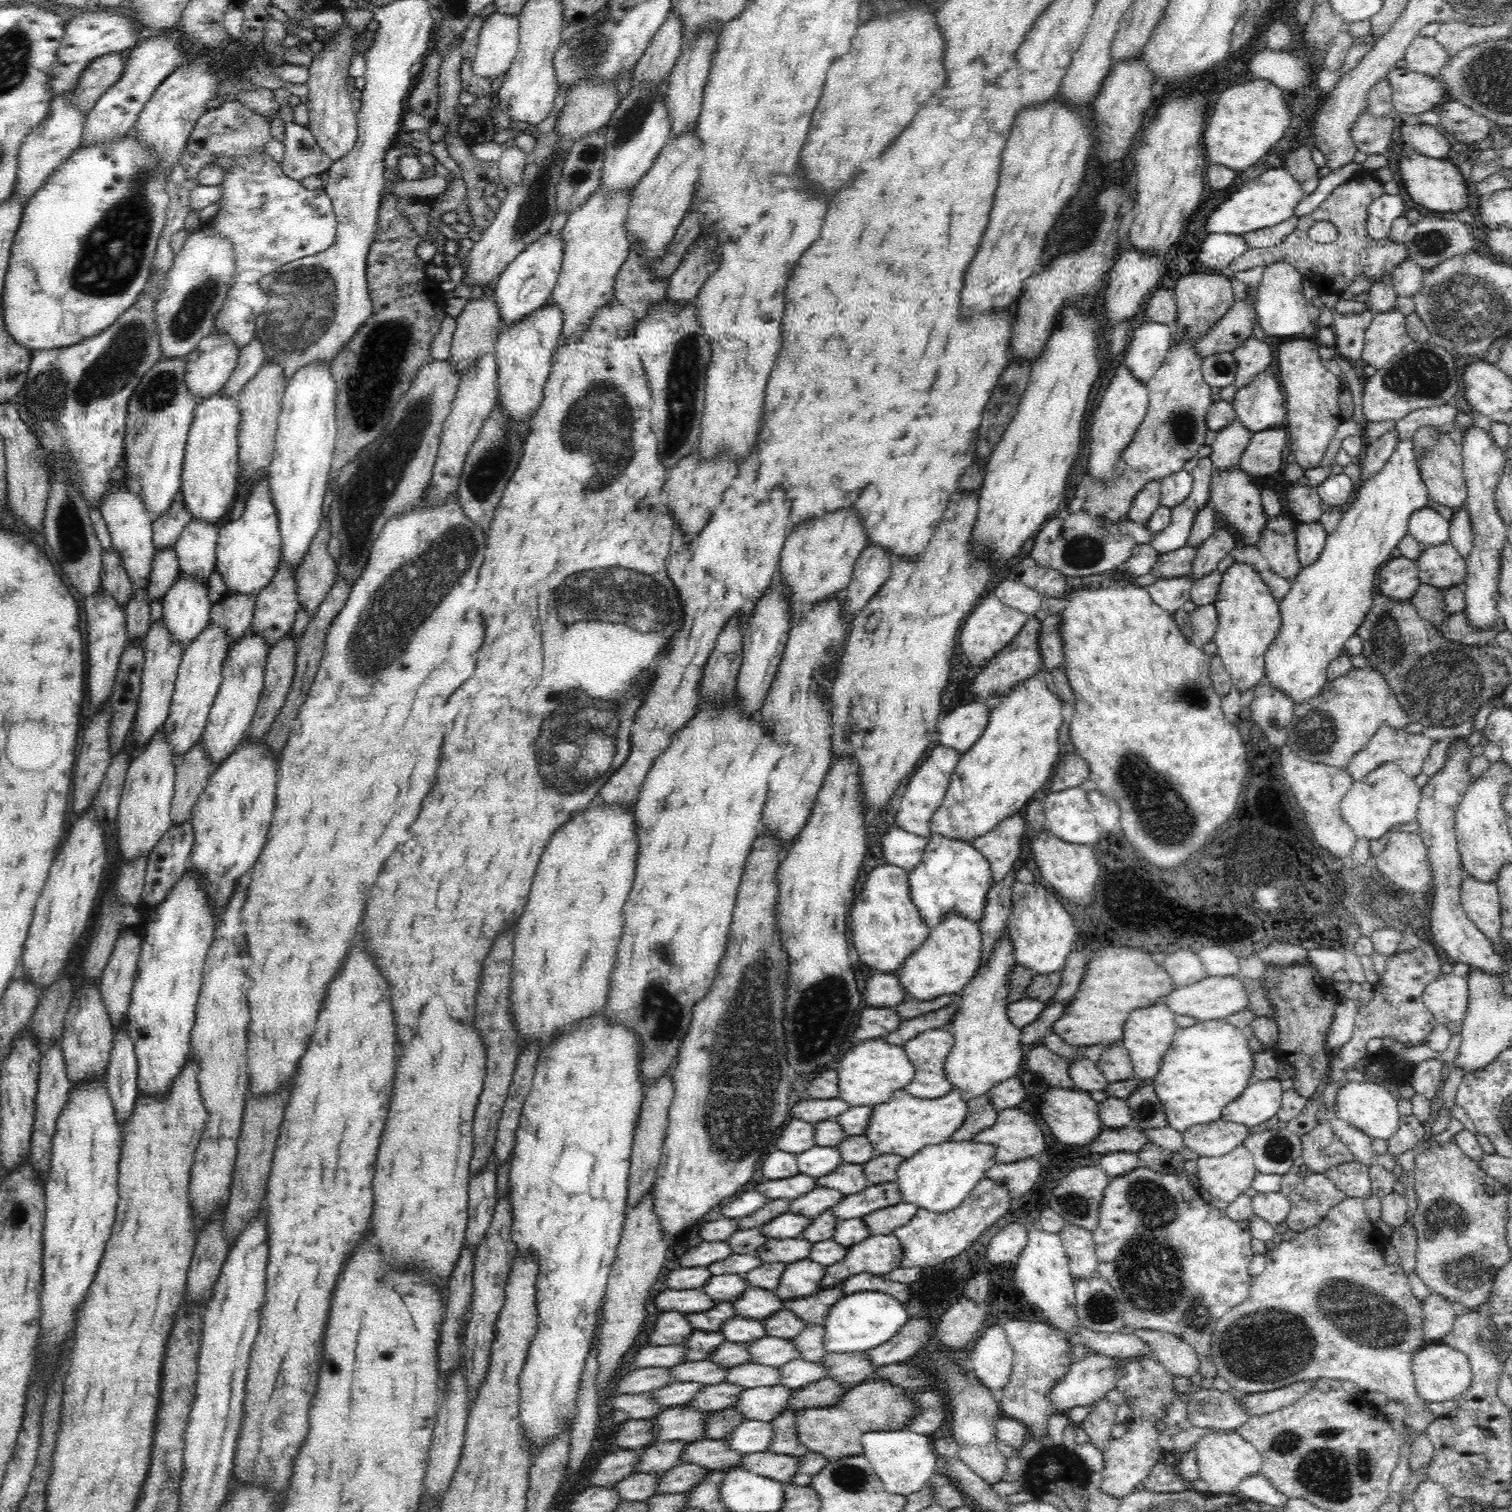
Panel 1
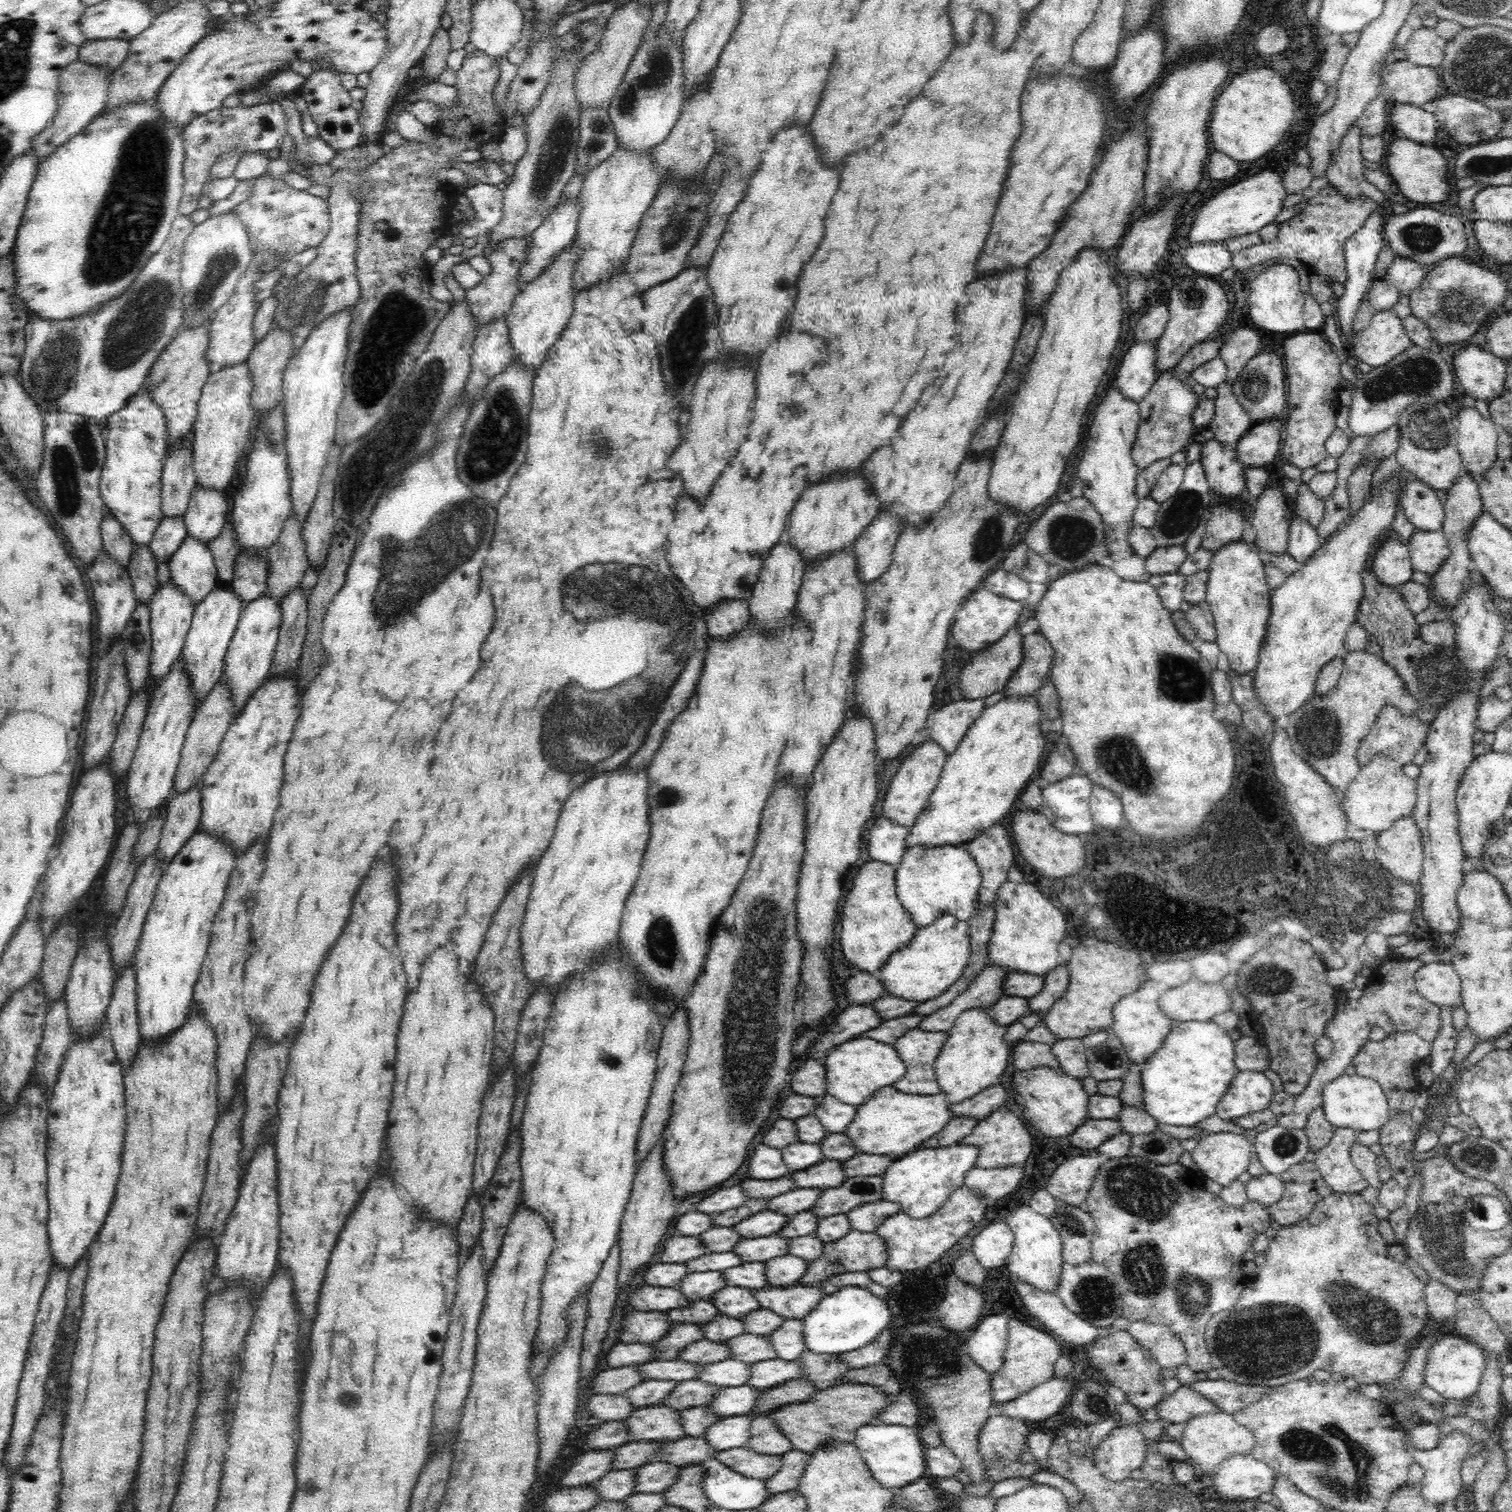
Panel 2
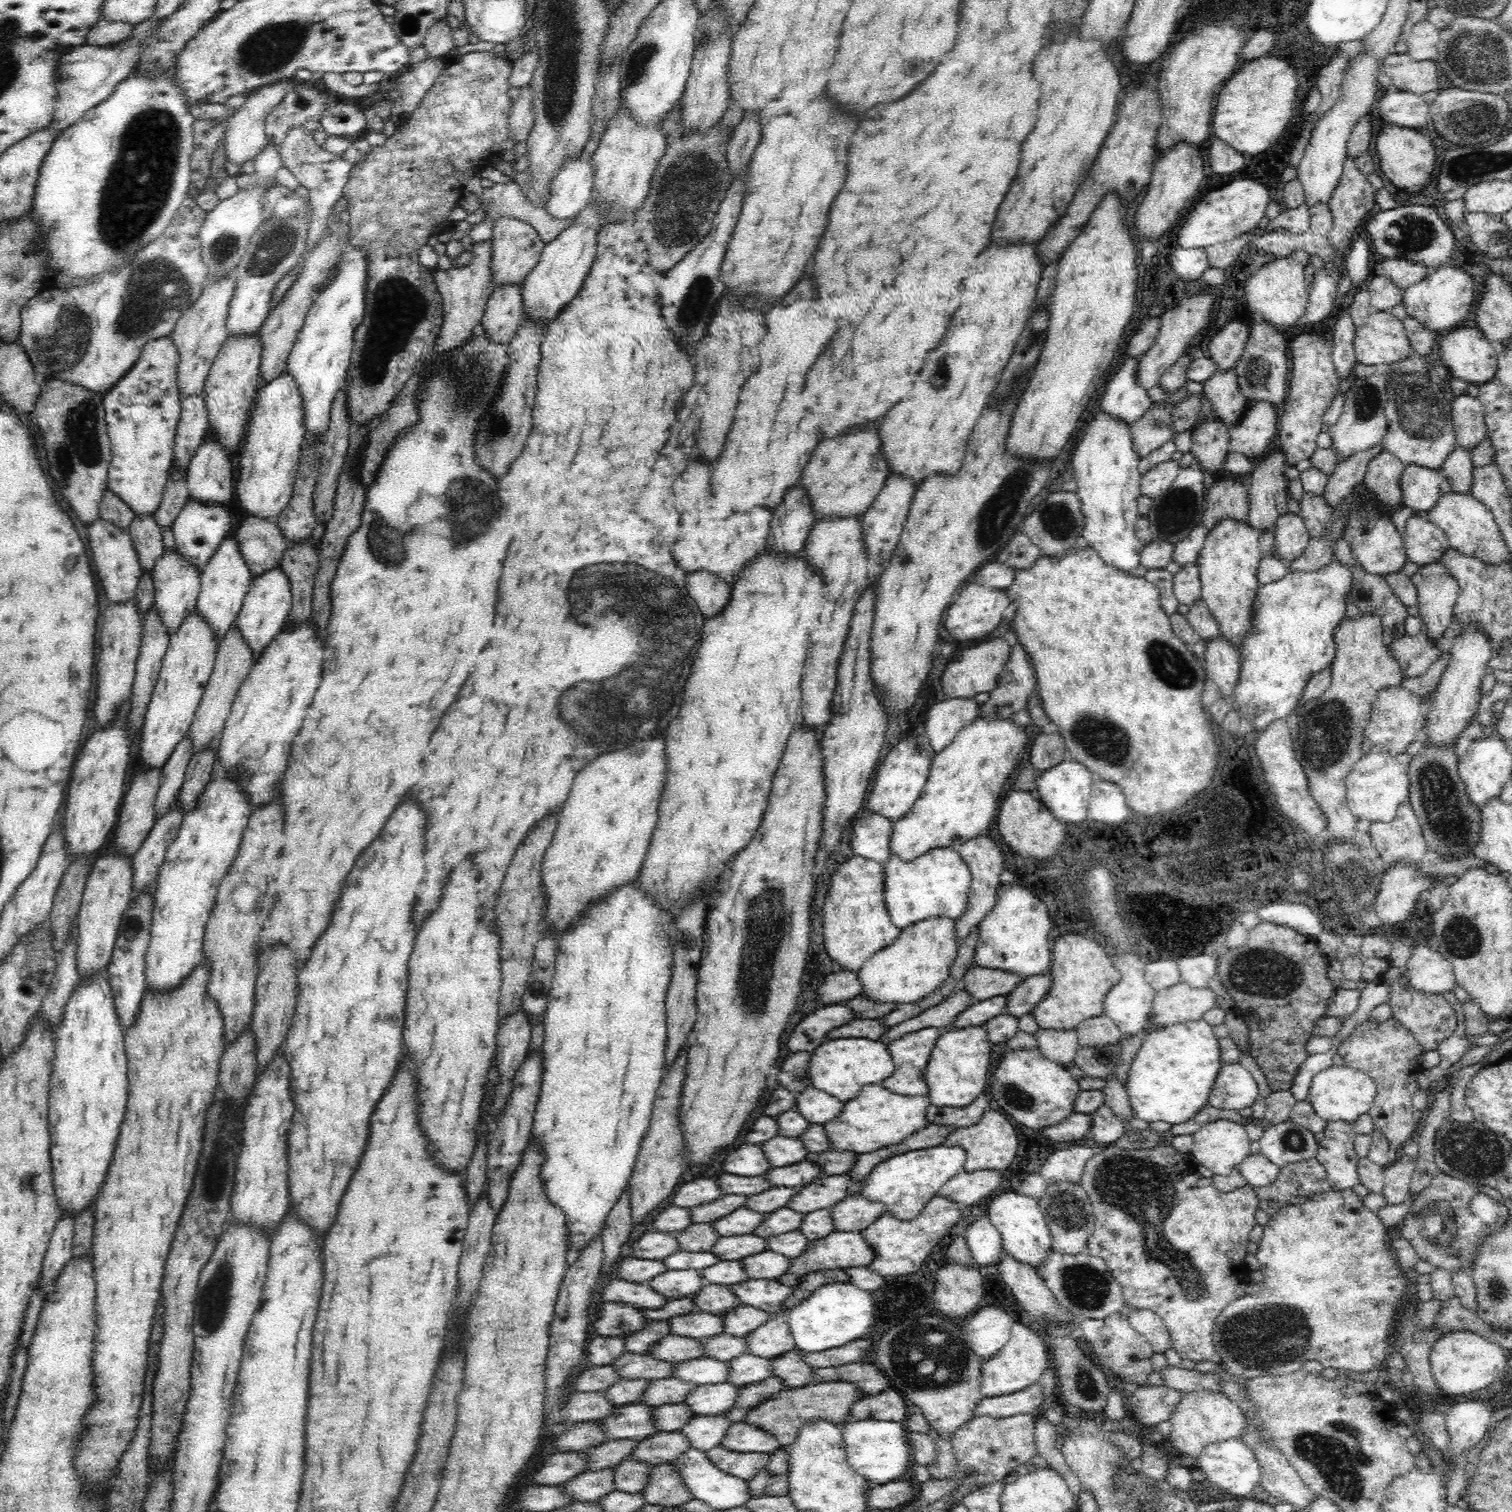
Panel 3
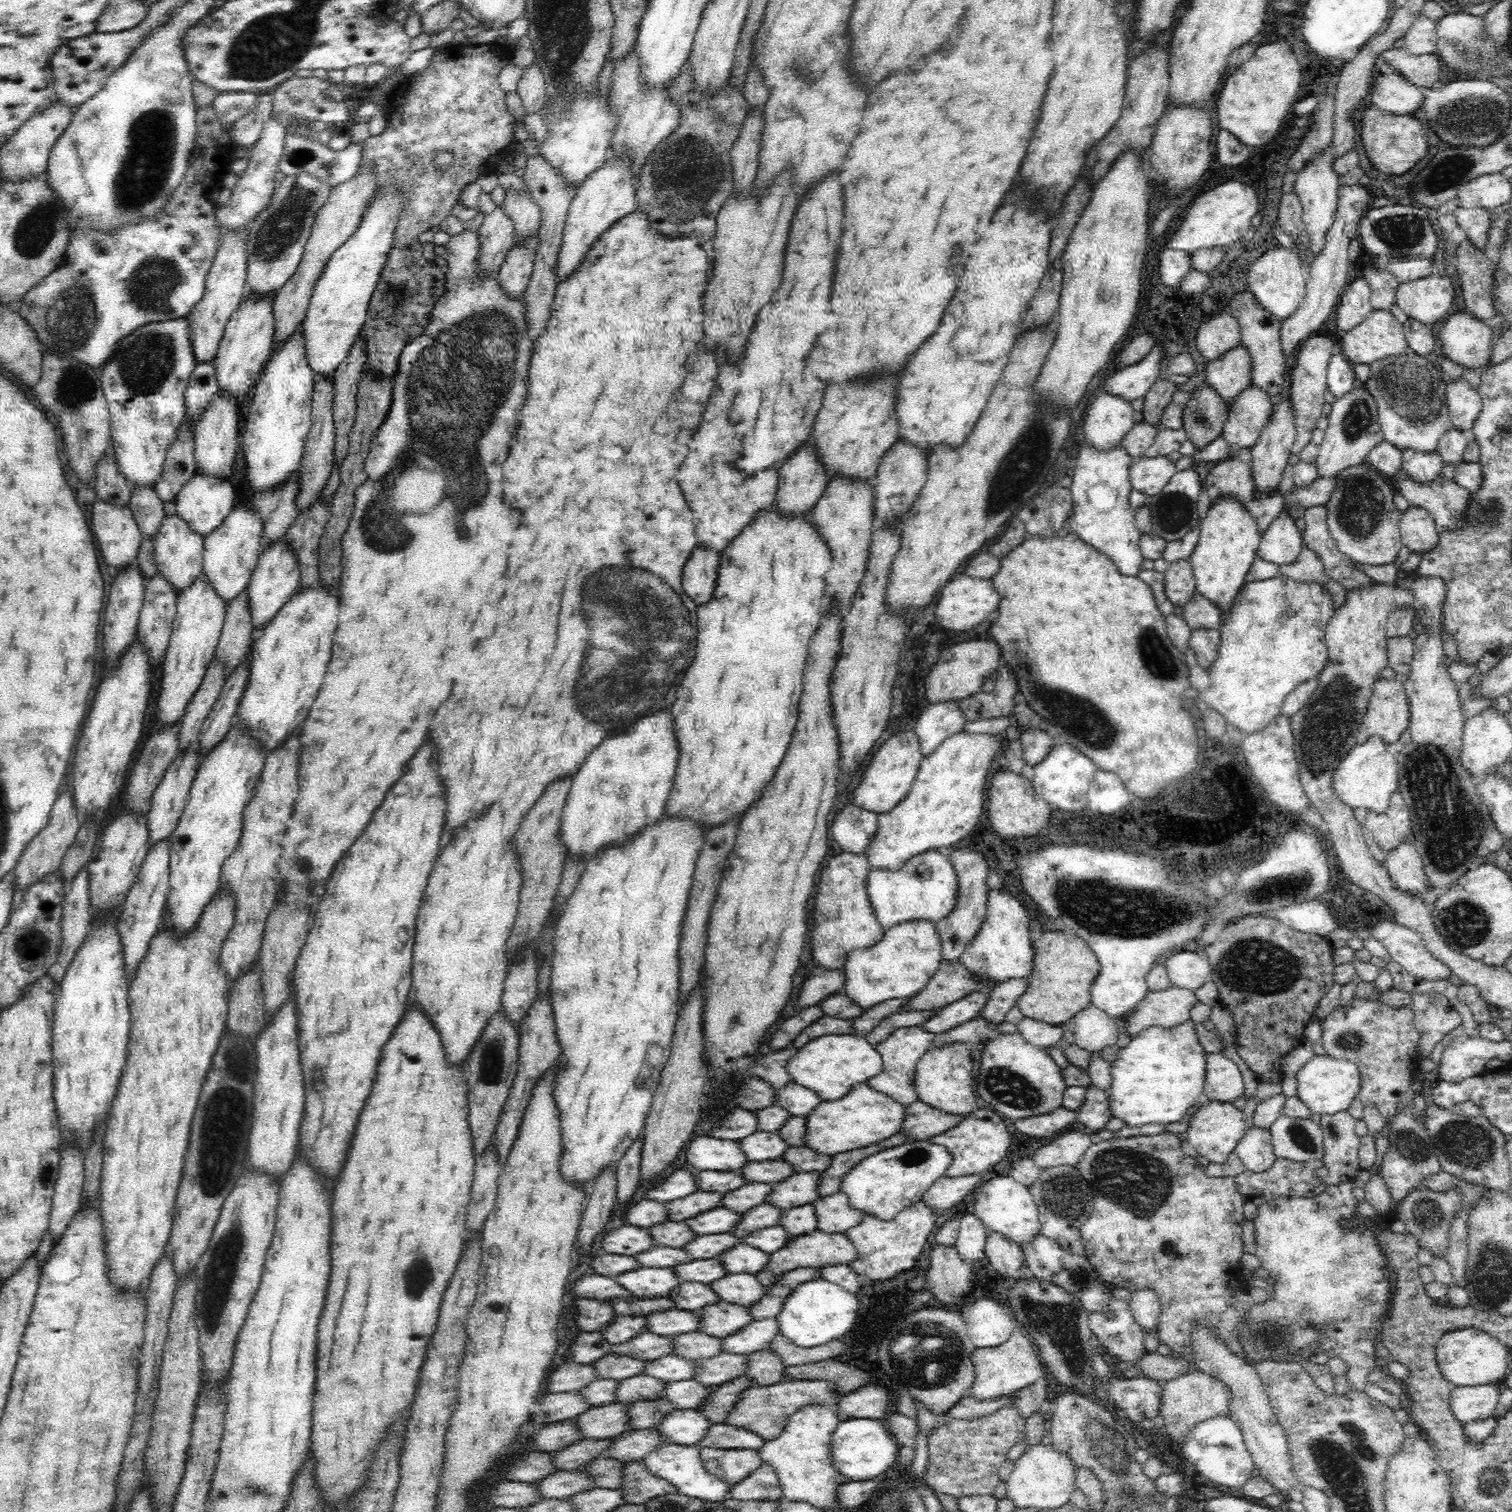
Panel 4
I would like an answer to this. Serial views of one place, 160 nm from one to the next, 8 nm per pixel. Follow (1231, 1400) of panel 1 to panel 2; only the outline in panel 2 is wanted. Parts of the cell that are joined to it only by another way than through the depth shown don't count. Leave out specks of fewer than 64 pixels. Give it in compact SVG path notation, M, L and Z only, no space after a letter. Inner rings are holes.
M1188 1385L1181 1386L1172 1394L1166 1393L1155 1408L1162 1420L1172 1423L1185 1423L1196 1415L1220 1411L1211 1400Z

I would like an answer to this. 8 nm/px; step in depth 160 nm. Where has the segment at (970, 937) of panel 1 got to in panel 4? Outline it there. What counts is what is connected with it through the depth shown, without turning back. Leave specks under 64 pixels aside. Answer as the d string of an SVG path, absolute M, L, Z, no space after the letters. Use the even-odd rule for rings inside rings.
M919 920L892 926L873 945L848 952L845 962L846 981L841 992L867 1009L887 1000L906 1000L914 996L940 970L944 960L935 922Z

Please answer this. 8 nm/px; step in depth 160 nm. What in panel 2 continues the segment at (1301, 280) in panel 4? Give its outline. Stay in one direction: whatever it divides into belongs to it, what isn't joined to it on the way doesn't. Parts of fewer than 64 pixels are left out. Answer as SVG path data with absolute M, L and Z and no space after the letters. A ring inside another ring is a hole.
M1276 263L1260 272L1251 282L1247 302L1247 314L1257 328L1287 335L1307 331L1302 317L1304 297L1300 289L1300 272L1291 265Z

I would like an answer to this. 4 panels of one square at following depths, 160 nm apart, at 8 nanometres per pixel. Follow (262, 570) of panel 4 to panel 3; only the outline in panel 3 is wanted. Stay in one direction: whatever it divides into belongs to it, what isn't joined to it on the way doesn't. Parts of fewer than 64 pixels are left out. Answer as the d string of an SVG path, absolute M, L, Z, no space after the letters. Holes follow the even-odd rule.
M272 567L272 570L264 571L253 580L252 588L246 594L235 625L246 639L248 647L252 649L254 662L263 654L265 646L286 626L289 612L292 606L292 589L290 579L280 567Z

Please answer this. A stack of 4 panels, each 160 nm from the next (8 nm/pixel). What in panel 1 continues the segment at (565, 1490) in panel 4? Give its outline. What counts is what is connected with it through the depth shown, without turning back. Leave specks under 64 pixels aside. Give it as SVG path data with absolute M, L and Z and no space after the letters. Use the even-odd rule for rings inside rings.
M636 1471L612 1487L619 1492L622 1501L644 1502L654 1493L660 1493L656 1492L658 1477L658 1473Z

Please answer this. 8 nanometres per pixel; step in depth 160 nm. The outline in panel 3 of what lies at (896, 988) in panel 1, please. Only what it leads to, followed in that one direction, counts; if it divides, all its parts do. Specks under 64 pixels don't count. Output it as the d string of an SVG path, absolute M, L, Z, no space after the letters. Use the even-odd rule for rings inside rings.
M842 970L836 974L824 976L824 980L816 988L816 1000L822 1004L843 1003L860 996L862 985L857 972Z

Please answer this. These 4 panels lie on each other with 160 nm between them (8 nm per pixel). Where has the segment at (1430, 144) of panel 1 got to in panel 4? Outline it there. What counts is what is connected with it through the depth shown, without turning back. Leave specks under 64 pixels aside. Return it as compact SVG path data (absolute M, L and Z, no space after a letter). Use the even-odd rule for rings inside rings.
M1396 70L1391 74L1376 71L1371 87L1371 105L1396 115L1412 115L1424 100L1423 89L1406 81Z

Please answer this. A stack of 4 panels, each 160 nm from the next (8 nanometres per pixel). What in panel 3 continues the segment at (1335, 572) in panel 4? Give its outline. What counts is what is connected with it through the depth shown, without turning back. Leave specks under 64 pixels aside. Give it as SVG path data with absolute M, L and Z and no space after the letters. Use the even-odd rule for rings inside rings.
M1304 492L1300 501L1300 516L1304 519L1310 538L1320 538L1332 520L1333 508L1321 496ZM1338 539L1334 544L1336 552L1334 552L1333 560L1337 560L1344 568L1347 568L1352 575L1349 597L1355 602L1357 607L1362 611L1362 614L1372 614L1372 616L1380 616L1382 618L1385 630L1390 628L1396 630L1394 639L1406 635L1404 632L1404 624L1407 618L1407 610L1402 604L1392 587L1386 582L1382 575L1369 574L1366 569L1355 559L1352 554L1349 542L1344 542L1343 539Z

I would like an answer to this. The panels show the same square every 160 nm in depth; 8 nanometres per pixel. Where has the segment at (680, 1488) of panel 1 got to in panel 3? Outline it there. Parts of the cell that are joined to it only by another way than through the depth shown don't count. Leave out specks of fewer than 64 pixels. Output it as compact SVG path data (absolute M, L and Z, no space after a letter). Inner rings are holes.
M632 1458L622 1460L613 1468L616 1490L640 1493L646 1486L652 1467L653 1465L638 1462Z

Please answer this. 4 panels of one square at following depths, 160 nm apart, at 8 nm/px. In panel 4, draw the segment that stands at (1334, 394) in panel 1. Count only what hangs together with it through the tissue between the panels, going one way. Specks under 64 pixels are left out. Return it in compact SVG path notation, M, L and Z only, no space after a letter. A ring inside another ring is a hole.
M1313 334L1297 350L1296 367L1290 372L1292 374L1290 400L1295 409L1294 415L1296 415L1296 420L1294 420L1296 438L1293 442L1291 453L1298 455L1304 446L1311 443L1312 431L1316 428L1317 422L1323 414L1323 406L1327 404L1324 399L1324 392L1328 389L1327 367L1330 363L1330 358L1341 350L1339 347L1330 338Z

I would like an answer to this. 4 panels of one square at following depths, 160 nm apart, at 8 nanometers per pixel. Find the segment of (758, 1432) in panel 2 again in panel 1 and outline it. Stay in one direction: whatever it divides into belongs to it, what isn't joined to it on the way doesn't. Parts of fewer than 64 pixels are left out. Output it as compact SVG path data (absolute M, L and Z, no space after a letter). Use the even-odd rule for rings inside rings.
M786 1409L780 1413L775 1420L769 1422L774 1427L774 1437L768 1451L776 1454L787 1454L798 1458L808 1450L803 1444L800 1444L798 1435L796 1435L795 1411Z

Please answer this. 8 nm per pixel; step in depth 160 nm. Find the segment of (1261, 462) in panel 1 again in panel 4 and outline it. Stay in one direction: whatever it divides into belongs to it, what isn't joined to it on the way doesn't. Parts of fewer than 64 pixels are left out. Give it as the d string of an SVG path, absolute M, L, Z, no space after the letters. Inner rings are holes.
M1256 385L1244 387L1234 402L1229 404L1229 415L1224 423L1221 437L1232 446L1252 448L1264 423L1274 410L1275 399Z

